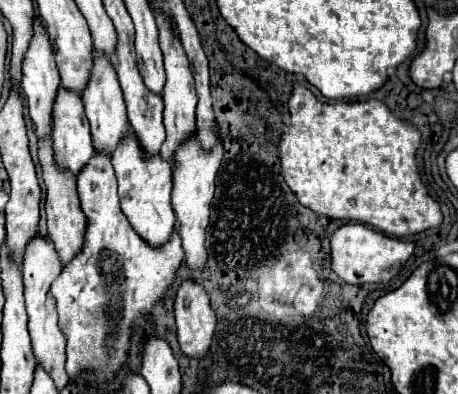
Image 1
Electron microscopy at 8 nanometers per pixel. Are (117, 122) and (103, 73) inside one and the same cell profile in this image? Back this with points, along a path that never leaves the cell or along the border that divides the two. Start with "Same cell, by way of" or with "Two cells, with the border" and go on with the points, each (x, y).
Same cell, by way of (116, 97)

